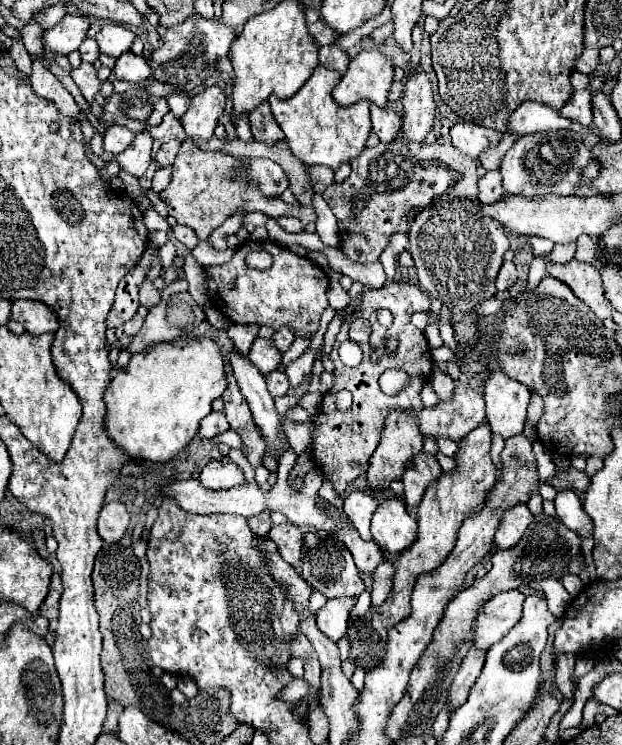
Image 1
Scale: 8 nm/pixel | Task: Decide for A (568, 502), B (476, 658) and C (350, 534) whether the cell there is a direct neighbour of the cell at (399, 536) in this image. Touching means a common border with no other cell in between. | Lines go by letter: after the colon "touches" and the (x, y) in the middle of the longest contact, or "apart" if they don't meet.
A: apart
B: apart
C: touches (379, 548)

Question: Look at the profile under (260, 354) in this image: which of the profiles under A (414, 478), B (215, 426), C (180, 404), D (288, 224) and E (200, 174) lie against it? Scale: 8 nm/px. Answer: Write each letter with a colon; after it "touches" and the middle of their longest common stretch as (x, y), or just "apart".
A: apart
B: apart
C: apart
D: apart
E: apart

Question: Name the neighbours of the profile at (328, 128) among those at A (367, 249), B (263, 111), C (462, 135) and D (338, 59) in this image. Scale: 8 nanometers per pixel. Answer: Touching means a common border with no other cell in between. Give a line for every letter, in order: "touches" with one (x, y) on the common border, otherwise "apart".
A: touches (357, 156)
B: touches (277, 122)
C: apart
D: touches (330, 68)

